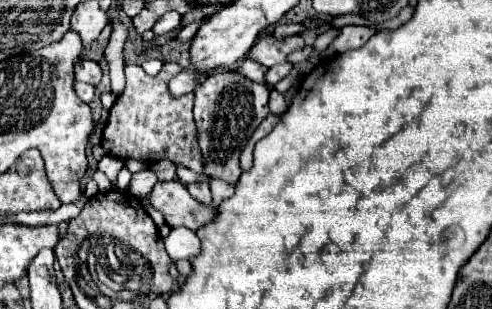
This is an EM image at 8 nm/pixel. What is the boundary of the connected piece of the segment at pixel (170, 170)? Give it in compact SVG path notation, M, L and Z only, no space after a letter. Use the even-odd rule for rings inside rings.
M167 159L153 163L151 169L157 173L159 181L173 181L173 179L177 177L177 167L175 167L175 163L171 163L171 161L167 161Z

